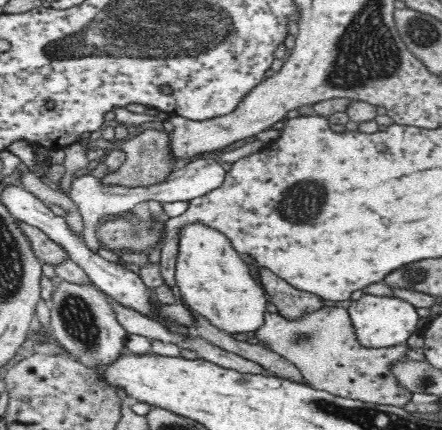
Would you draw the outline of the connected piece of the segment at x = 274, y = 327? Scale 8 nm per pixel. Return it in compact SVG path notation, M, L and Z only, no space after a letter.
M326 305L304 315L298 321L284 319L280 313L267 312L264 324L255 332L256 338L266 342L270 350L289 360L300 370L304 384L352 400L405 408L412 391L395 378L393 366L410 361L408 343L386 348L366 348L360 344L346 306Z

